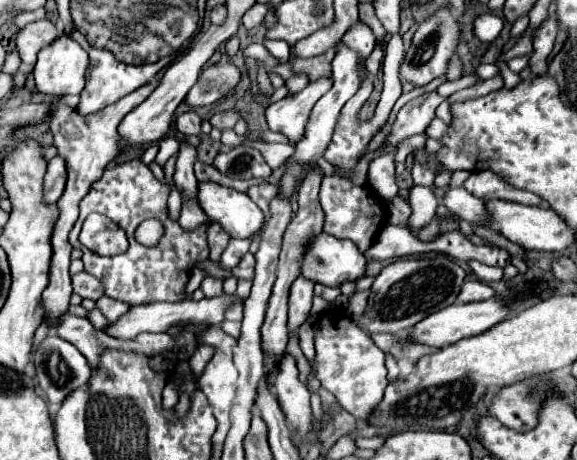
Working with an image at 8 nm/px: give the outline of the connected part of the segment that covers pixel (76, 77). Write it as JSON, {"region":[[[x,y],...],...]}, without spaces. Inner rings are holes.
{"region":[[[61,34],[49,48],[39,52],[35,82],[39,92],[51,96],[79,94],[85,86],[89,56],[69,34]]]}

